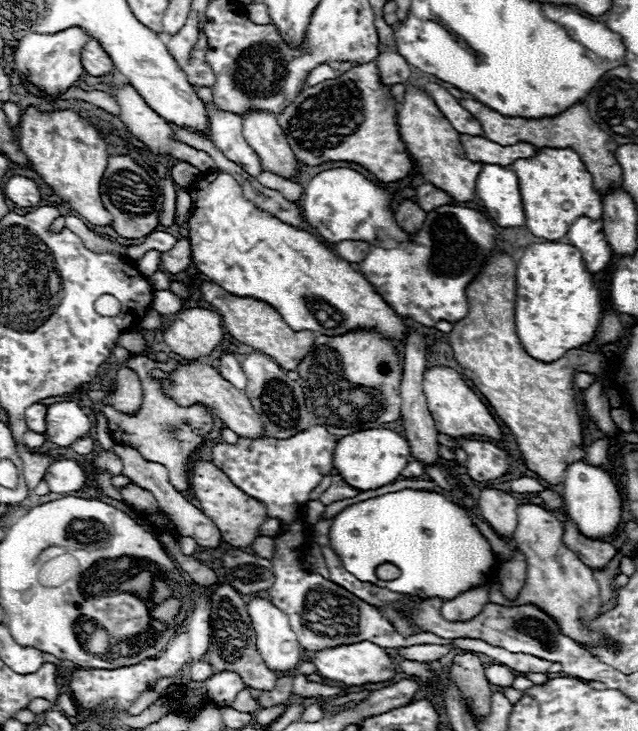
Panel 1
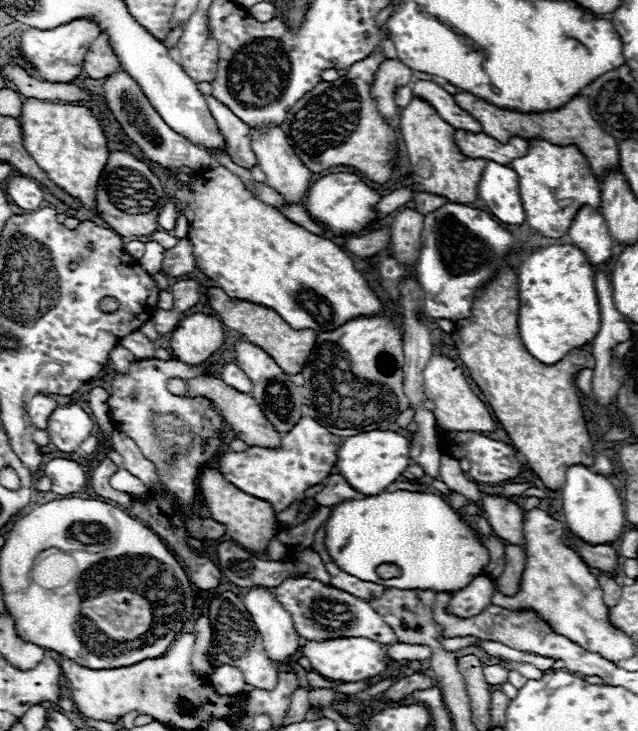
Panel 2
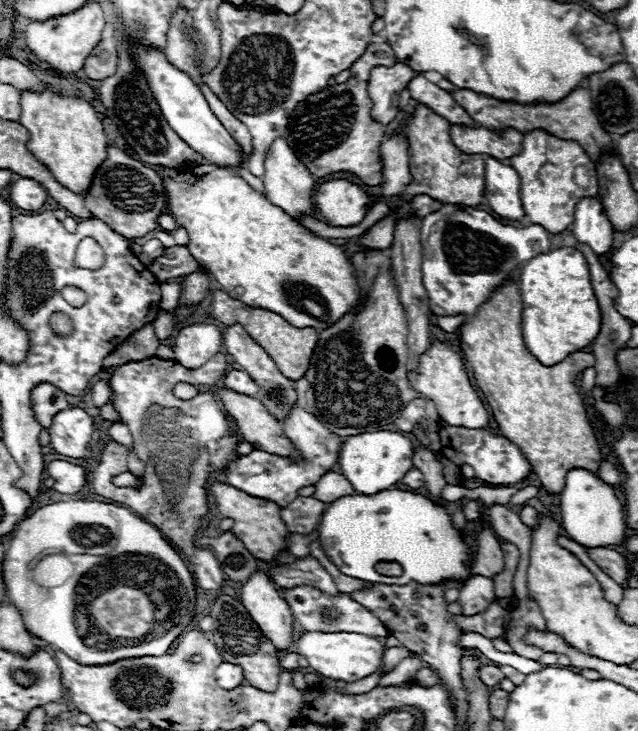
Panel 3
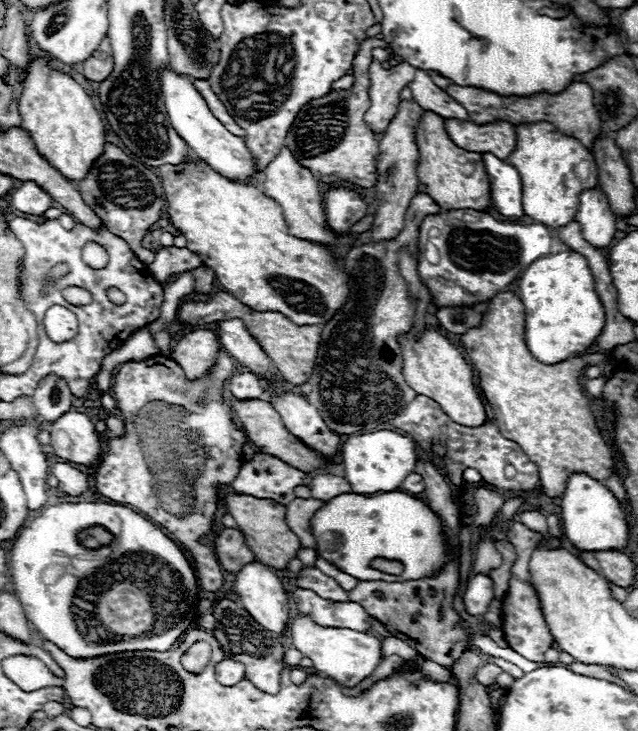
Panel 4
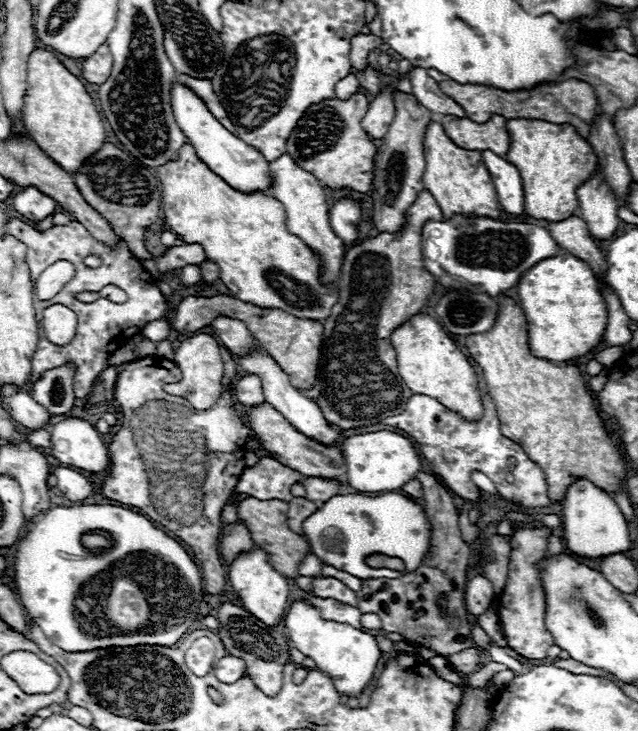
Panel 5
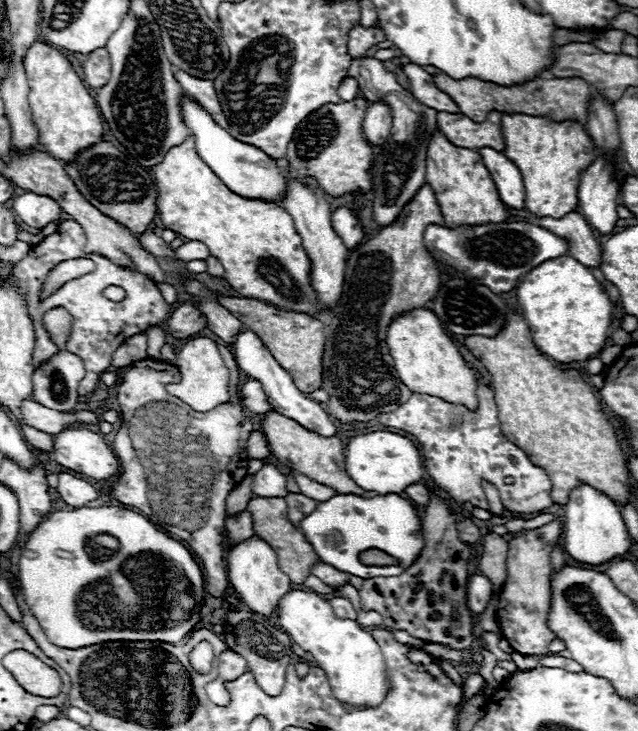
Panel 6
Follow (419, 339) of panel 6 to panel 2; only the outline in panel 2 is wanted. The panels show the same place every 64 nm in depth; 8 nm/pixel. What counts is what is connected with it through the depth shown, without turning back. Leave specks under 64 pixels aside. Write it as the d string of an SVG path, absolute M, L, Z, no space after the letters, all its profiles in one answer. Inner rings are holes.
M432 354L430 360L426 362L424 368L424 384L422 390L426 394L426 398L430 398L436 408L434 408L434 416L436 416L436 424L442 430L476 430L476 432L492 432L494 430L494 422L492 416L488 412L488 408L484 406L484 402L470 390L470 384L466 382L466 376L462 372L462 368L450 360L448 356L442 354Z

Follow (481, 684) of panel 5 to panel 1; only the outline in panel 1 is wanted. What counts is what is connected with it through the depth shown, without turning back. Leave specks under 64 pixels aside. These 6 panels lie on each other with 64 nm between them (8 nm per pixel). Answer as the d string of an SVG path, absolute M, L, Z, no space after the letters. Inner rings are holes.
M492 664L492 666L486 666L486 678L490 684L496 684L496 686L512 686L512 680L514 680L514 672L508 668L508 666L502 666L502 664Z

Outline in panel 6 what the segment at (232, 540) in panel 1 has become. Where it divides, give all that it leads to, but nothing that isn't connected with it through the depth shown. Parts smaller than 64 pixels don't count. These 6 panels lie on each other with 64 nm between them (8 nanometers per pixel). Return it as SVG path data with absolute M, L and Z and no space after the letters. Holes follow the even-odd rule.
M252 498L246 508L252 512L254 532L260 538L264 538L276 550L280 570L284 570L284 574L288 574L288 578L294 584L302 584L310 576L312 566L320 562L320 558L316 556L316 552L312 550L312 546L306 542L304 534L288 520L286 500L284 498Z

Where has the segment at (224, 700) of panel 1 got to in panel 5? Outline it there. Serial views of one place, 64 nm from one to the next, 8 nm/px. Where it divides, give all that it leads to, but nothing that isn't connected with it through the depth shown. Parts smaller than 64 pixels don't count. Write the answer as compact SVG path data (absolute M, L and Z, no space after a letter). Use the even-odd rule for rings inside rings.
M222 656L216 662L216 678L224 684L232 684L246 674L246 662L236 656Z

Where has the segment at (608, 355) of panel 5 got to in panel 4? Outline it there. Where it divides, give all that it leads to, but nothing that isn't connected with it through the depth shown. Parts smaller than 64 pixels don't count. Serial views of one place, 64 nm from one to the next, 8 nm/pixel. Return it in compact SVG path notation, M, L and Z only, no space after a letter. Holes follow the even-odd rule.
M502 292L502 294L496 294L494 298L490 298L488 314L486 314L482 326L462 334L462 346L472 360L472 366L480 374L480 388L486 394L486 398L494 410L494 418L500 424L498 428L500 428L502 436L516 442L528 454L528 458L534 464L538 464L544 494L550 498L562 496L568 478L576 472L584 472L590 478L604 484L612 474L618 474L618 462L612 456L610 446L606 444L606 440L602 438L602 434L596 426L596 420L588 406L588 398L580 384L580 374L586 364L614 362L612 356L596 352L596 354L584 354L578 358L568 358L558 364L542 364L530 354L530 350L526 346L526 338L524 338L526 328L524 326L526 326L524 306L520 302L520 298L514 296L512 292Z

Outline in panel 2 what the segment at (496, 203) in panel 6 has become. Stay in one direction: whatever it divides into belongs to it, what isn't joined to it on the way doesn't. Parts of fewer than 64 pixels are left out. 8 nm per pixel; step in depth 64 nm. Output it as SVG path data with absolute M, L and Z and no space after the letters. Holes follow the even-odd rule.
M412 98L412 102L400 112L400 134L404 150L410 160L414 184L422 192L444 196L450 202L470 204L478 198L478 184L486 166L484 158L466 158L454 142L454 126L438 116L438 112L424 100Z

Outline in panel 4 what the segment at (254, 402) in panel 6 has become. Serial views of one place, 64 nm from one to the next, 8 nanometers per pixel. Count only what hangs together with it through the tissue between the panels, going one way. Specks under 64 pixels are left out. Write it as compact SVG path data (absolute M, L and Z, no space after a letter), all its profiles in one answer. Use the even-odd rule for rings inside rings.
M246 372L246 374L236 374L232 378L228 378L228 386L226 390L238 398L238 400L260 400L264 390L262 390L262 382L256 374Z

